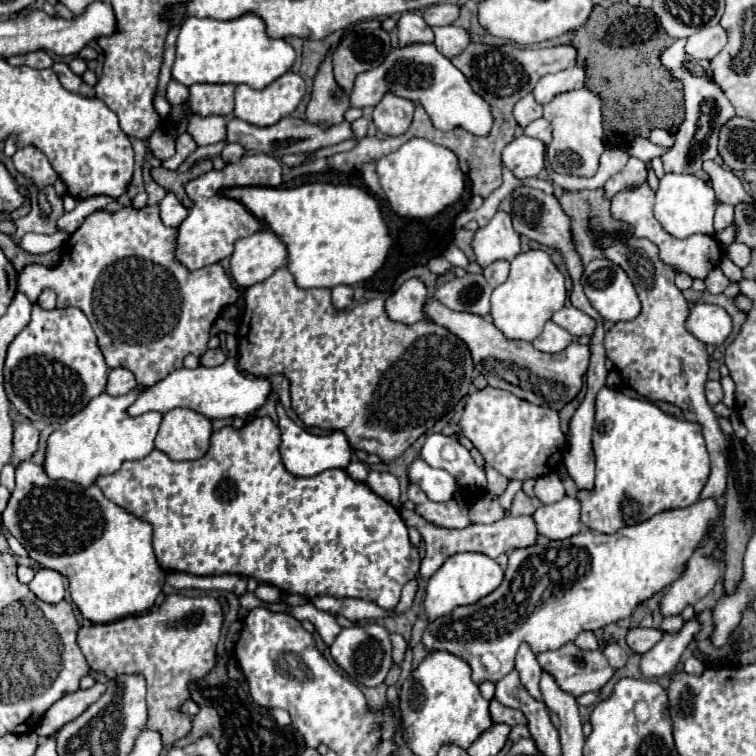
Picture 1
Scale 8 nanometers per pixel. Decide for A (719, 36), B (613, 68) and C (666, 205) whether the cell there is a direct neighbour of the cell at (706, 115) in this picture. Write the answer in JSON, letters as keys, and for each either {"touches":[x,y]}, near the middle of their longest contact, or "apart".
{"A":{"touches":[685,50]},"B":{"touches":[678,80]},"C":{"touches":[683,172]}}

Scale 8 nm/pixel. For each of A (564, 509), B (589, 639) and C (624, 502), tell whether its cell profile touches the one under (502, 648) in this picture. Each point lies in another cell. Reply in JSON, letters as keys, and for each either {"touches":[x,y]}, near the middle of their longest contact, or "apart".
{"A":{"touches":[569,536]},"B":{"touches":[581,632]},"C":{"touches":[639,522]}}

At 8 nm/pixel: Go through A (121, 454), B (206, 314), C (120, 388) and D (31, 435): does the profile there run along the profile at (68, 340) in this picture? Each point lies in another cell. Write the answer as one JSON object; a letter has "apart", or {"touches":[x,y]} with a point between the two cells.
{"A":{"touches":[79,410]},"B":{"touches":[92,330]},"C":{"touches":[107,380]},"D":{"touches":[31,420]}}

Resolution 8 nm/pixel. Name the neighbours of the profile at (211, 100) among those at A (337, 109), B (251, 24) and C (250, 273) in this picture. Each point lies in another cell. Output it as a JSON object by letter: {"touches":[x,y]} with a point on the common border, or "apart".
{"A":"apart","B":{"touches":[212,83]},"C":"apart"}

